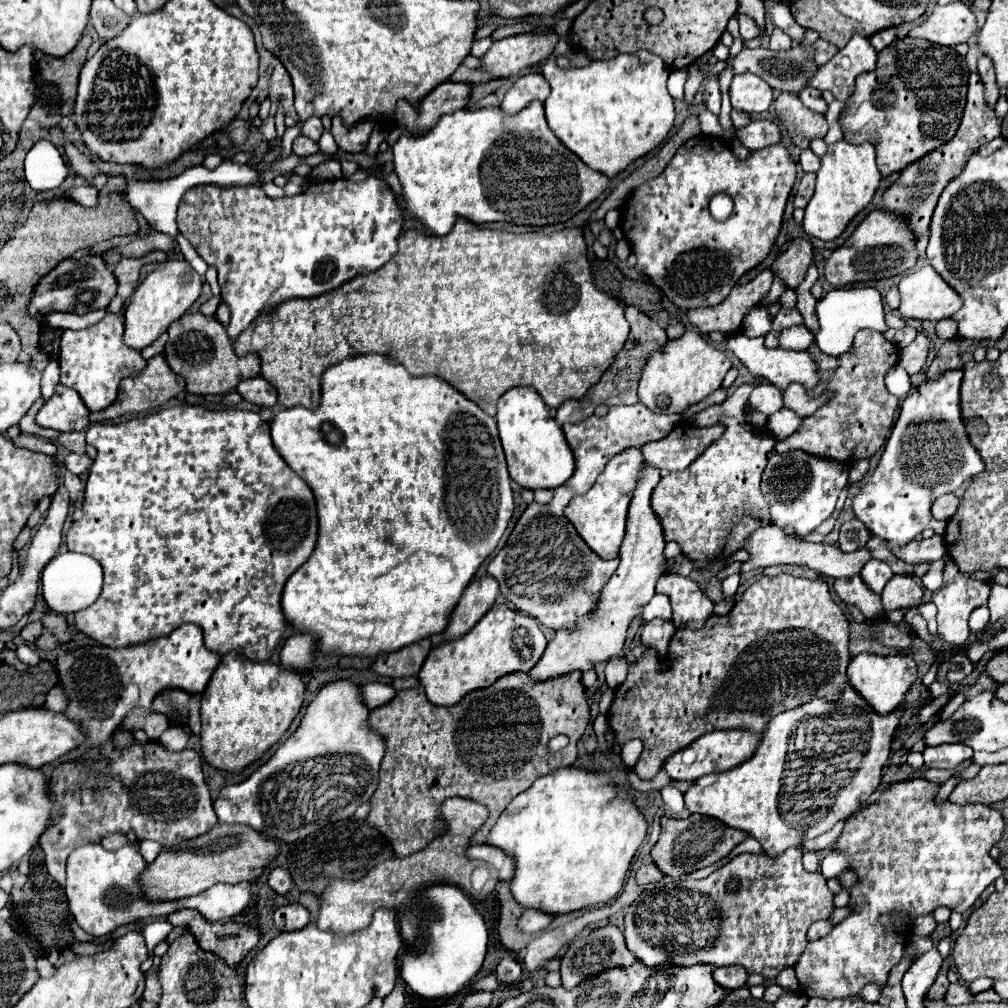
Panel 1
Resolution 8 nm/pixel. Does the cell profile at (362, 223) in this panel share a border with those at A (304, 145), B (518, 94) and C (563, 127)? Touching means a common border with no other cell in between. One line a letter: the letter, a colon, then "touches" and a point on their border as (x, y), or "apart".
A: apart
B: apart
C: apart

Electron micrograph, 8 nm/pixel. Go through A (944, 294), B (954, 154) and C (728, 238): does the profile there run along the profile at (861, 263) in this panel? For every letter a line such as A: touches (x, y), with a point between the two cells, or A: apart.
A: touches (911, 269)
B: touches (901, 218)
C: apart

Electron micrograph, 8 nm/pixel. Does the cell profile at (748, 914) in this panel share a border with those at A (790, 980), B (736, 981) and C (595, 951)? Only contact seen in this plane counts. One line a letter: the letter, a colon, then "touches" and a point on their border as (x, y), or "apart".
A: touches (782, 970)
B: touches (734, 964)
C: touches (628, 947)

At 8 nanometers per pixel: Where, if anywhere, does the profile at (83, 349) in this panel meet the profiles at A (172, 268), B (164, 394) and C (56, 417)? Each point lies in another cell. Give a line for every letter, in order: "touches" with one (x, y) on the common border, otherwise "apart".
A: touches (123, 337)
B: touches (127, 377)
C: touches (78, 395)

